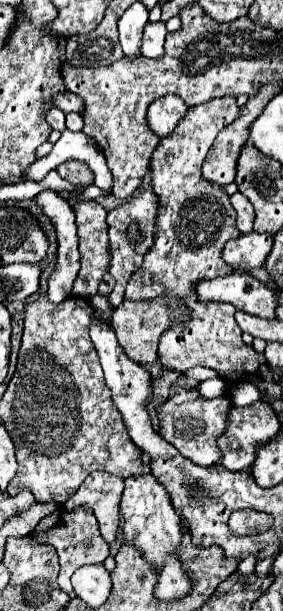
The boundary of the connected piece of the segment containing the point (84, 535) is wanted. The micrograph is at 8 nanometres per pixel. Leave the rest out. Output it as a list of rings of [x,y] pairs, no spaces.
[[[57,508],[51,516],[43,518],[39,522],[39,526],[31,532],[31,536],[37,542],[45,542],[45,544],[53,544],[57,554],[59,554],[59,562],[61,562],[61,572],[59,572],[59,586],[65,592],[73,592],[71,586],[71,574],[85,566],[85,564],[103,564],[105,558],[109,556],[109,546],[107,542],[101,538],[99,534],[99,526],[97,526],[97,518],[95,514],[91,514],[91,510],[79,508],[75,512],[67,512],[65,508]]]

